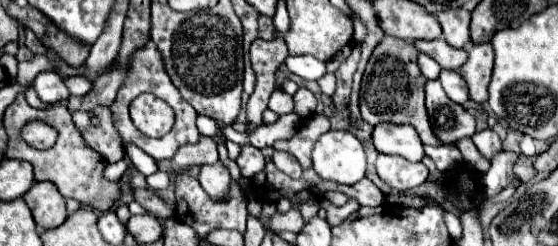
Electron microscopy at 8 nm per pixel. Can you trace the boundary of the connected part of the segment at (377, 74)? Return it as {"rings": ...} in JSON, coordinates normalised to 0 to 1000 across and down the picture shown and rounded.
{"rings":[[[692,142],[681,183],[670,199],[652,313],[649,313],[649,362],[645,362],[645,451],[649,484],[663,508],[677,500],[717,500],[717,508],[738,508],[760,589],[796,589],[778,557],[774,508],[767,492],[767,459],[760,435],[760,337],[763,313],[753,297],[746,256],[749,207],[738,175],[724,159],[710,159]]]}

